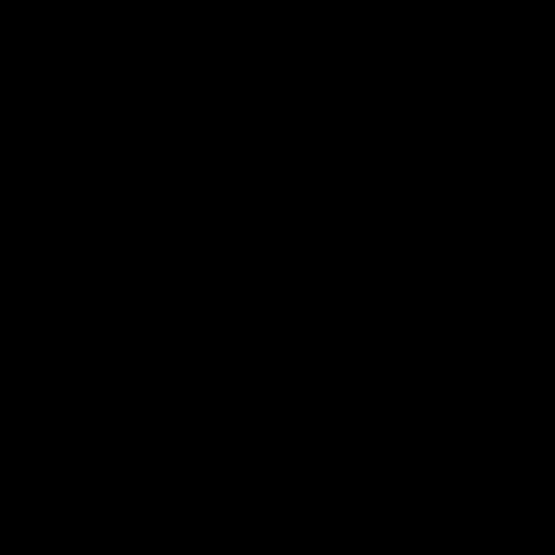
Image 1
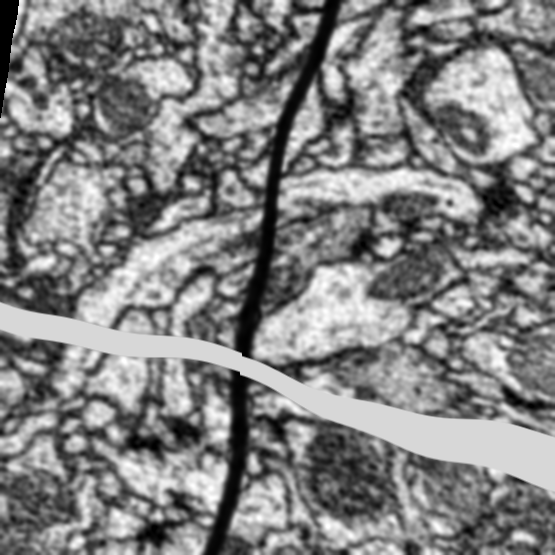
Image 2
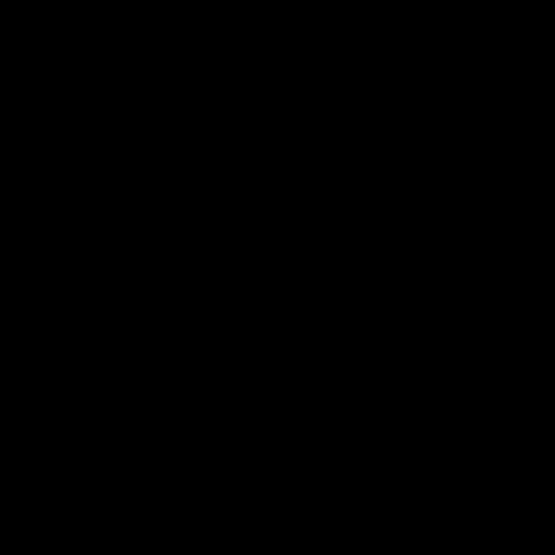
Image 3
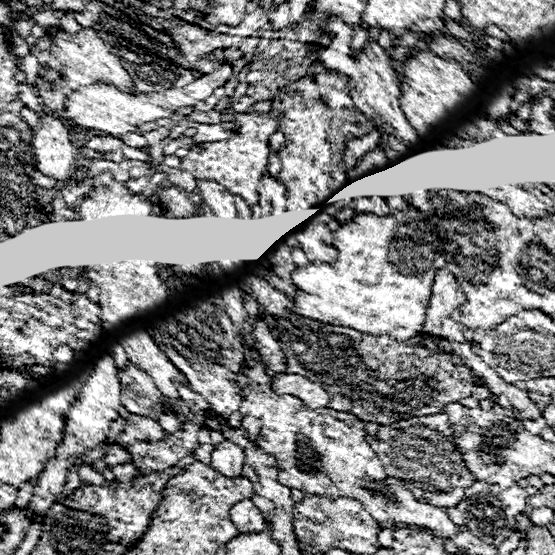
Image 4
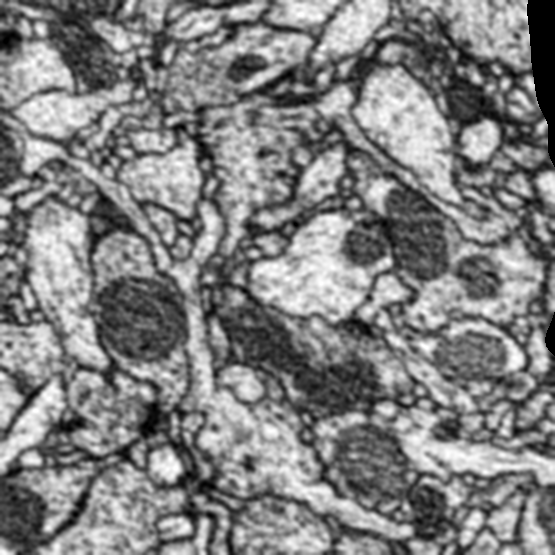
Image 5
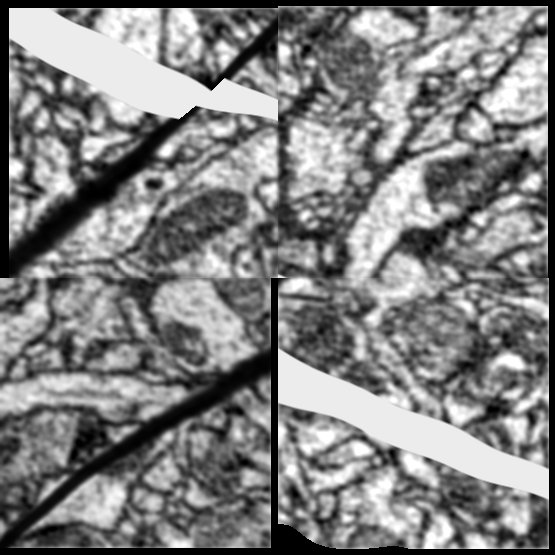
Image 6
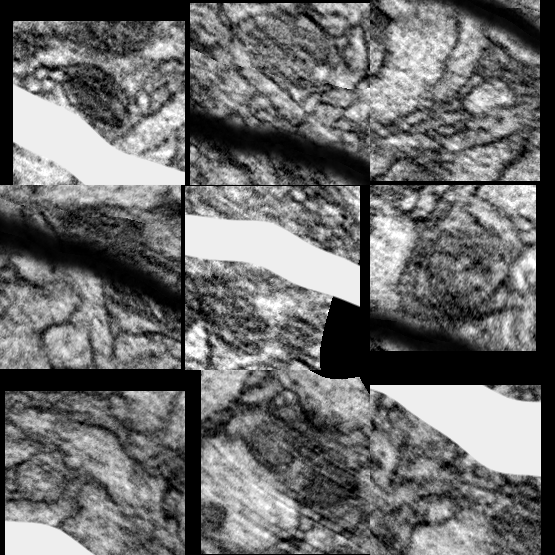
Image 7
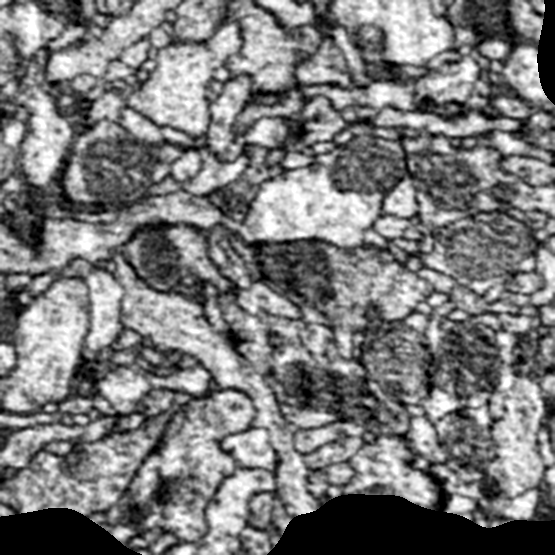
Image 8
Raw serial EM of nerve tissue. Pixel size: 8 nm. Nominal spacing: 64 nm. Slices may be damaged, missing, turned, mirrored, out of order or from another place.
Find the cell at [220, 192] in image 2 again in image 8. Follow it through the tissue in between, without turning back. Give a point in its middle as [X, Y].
[142, 128]

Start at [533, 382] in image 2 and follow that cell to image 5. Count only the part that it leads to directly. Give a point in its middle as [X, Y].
[472, 349]

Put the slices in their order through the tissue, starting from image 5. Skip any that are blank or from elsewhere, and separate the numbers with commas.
5, 4, 7, 8, 6, 2

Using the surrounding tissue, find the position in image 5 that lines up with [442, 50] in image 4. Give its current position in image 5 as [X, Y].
[388, 50]

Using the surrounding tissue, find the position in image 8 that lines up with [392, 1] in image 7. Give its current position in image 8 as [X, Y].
[19, 299]

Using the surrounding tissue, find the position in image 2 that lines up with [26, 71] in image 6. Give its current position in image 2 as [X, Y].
[37, 382]

